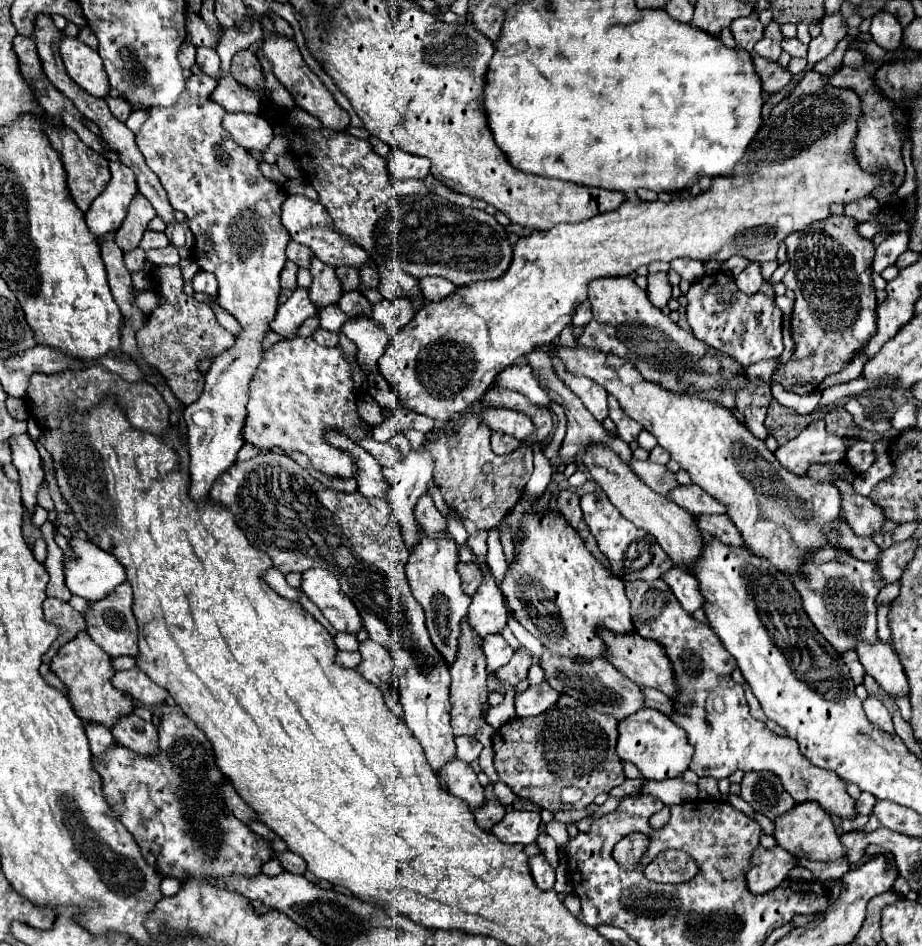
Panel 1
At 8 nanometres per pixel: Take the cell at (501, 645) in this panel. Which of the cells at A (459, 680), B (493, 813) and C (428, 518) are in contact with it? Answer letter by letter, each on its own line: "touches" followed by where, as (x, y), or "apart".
A: touches (484, 657)
B: apart
C: apart

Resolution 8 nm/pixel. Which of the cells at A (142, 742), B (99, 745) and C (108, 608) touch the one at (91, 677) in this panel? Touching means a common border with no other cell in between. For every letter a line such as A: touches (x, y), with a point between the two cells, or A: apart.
A: touches (121, 717)
B: touches (99, 724)
C: touches (97, 644)

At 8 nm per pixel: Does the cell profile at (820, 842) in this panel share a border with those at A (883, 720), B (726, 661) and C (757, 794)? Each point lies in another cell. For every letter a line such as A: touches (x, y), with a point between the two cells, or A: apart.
A: apart
B: touches (816, 804)
C: touches (786, 813)

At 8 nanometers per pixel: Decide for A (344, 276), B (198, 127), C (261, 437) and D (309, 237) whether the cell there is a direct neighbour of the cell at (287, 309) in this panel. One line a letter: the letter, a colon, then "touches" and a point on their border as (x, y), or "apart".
A: apart
B: touches (274, 317)
C: touches (288, 338)
D: apart

